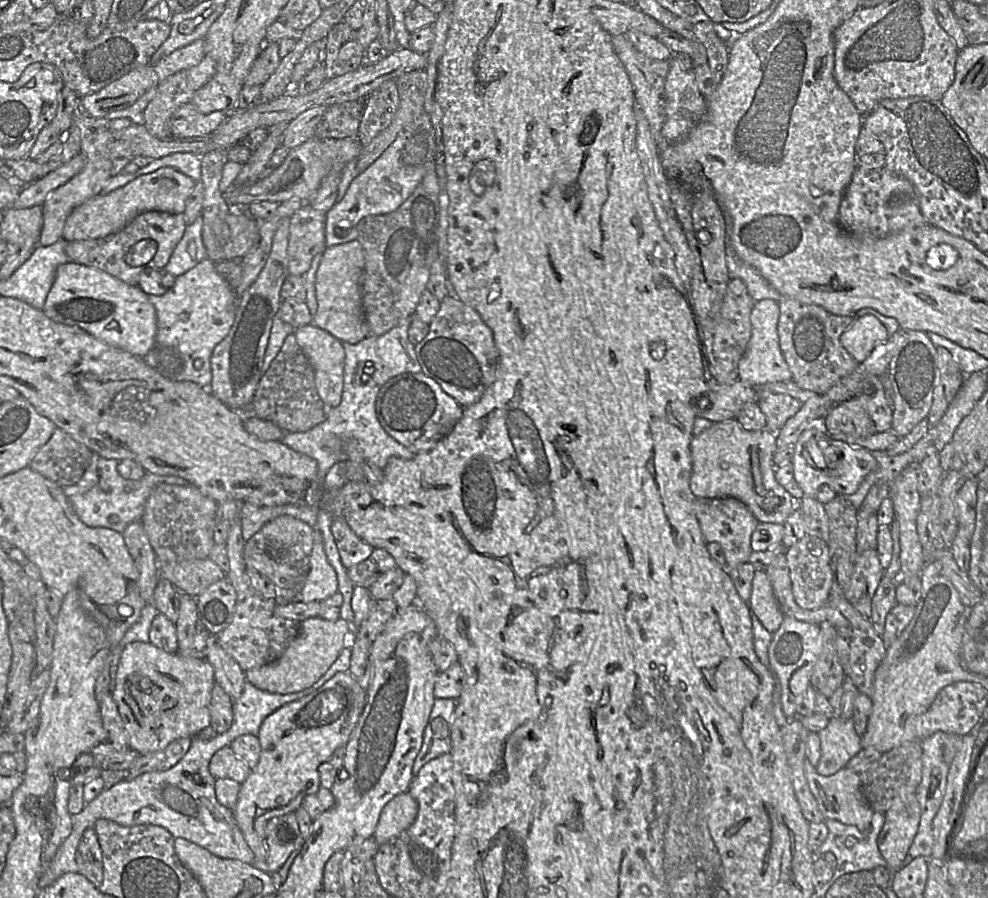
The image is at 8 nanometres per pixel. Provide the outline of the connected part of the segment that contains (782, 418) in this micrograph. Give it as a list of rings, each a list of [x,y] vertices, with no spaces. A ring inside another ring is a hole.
[[[760,390],[758,404],[766,416],[766,428],[778,433],[789,418],[795,415],[802,406],[800,400],[785,394],[776,394]]]

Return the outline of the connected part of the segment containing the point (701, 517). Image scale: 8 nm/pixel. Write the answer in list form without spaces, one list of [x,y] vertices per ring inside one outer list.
[[[734,497],[700,498],[696,501],[695,511],[705,541],[721,545],[726,569],[733,569],[748,561],[753,551],[751,537],[759,521],[743,502]]]

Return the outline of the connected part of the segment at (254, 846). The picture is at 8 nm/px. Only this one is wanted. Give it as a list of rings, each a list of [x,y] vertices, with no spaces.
[[[350,671],[338,672],[317,690],[280,707],[263,720],[257,734],[261,747],[259,761],[241,783],[237,803],[232,810],[246,843],[254,853],[254,865],[256,862],[263,862],[266,857],[265,826],[267,822],[273,817],[294,812],[301,807],[307,796],[321,787],[319,767],[327,762],[338,748],[346,745],[362,713],[365,698],[365,690]]]

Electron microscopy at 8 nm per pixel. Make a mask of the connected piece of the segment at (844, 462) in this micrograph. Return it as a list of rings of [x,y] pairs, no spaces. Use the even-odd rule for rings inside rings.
[[[823,421],[813,422],[799,437],[791,459],[794,478],[804,492],[804,496],[815,497],[822,485],[828,485],[837,495],[854,494],[860,484],[877,465],[872,452],[851,446],[843,441],[831,439]],[[811,443],[825,445],[809,447]]]

